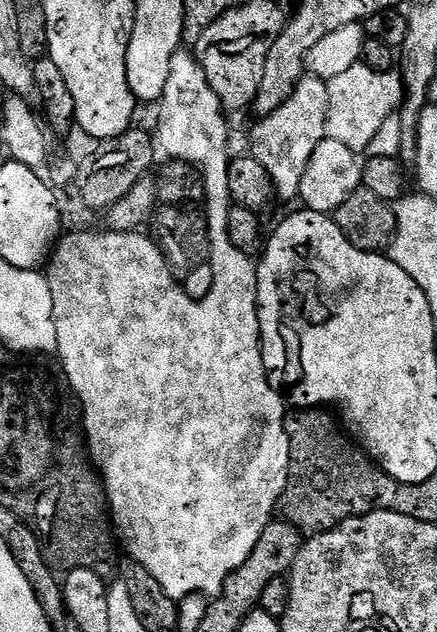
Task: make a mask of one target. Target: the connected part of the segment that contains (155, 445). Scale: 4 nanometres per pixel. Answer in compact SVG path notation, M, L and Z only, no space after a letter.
M179 49L172 57L172 65L168 69L168 85L164 85L164 93L160 100L158 111L158 135L156 131L156 143L162 151L171 160L180 163L190 163L193 167L198 168L202 173L204 181L204 189L206 197L204 200L204 214L207 221L207 229L210 231L210 257L209 264L214 268L214 284L212 285L212 293L208 293L206 299L193 299L188 297L185 286L177 278L174 272L170 270L170 264L166 262L162 251L149 234L139 233L138 231L106 231L104 235L97 235L94 231L74 231L71 235L63 234L59 238L56 246L53 248L52 254L48 260L48 268L45 272L48 285L52 289L52 313L56 321L56 341L58 349L57 358L62 364L63 371L66 372L66 379L72 385L72 389L78 395L78 402L82 405L82 425L84 428L84 438L88 448L89 458L92 460L93 466L96 468L104 488L104 499L110 502L108 506L108 514L112 520L113 530L116 532L117 538L120 540L121 546L124 548L125 554L129 558L134 559L140 565L144 565L144 569L148 569L148 573L152 573L152 577L156 577L156 581L160 581L160 585L164 589L164 593L168 593L168 597L172 597L176 601L187 599L190 595L205 595L207 597L217 597L222 593L224 581L237 569L240 565L244 565L244 561L248 561L248 553L252 553L252 549L256 545L256 541L260 541L260 533L272 522L276 515L276 508L279 506L283 493L286 491L286 482L290 476L290 442L286 436L286 417L288 408L282 402L282 398L272 389L272 385L266 376L264 369L264 361L262 360L262 334L260 333L260 325L258 324L258 268L255 260L251 256L240 253L240 249L236 249L236 245L232 245L232 237L228 237L228 229L226 222L228 221L228 213L231 209L230 194L228 193L228 169L230 168L230 160L232 152L230 152L230 131L226 128L227 116L224 114L222 103L216 97L216 93L212 93L212 85L208 85L208 77L204 77L204 69L198 63L197 58L189 50Z

